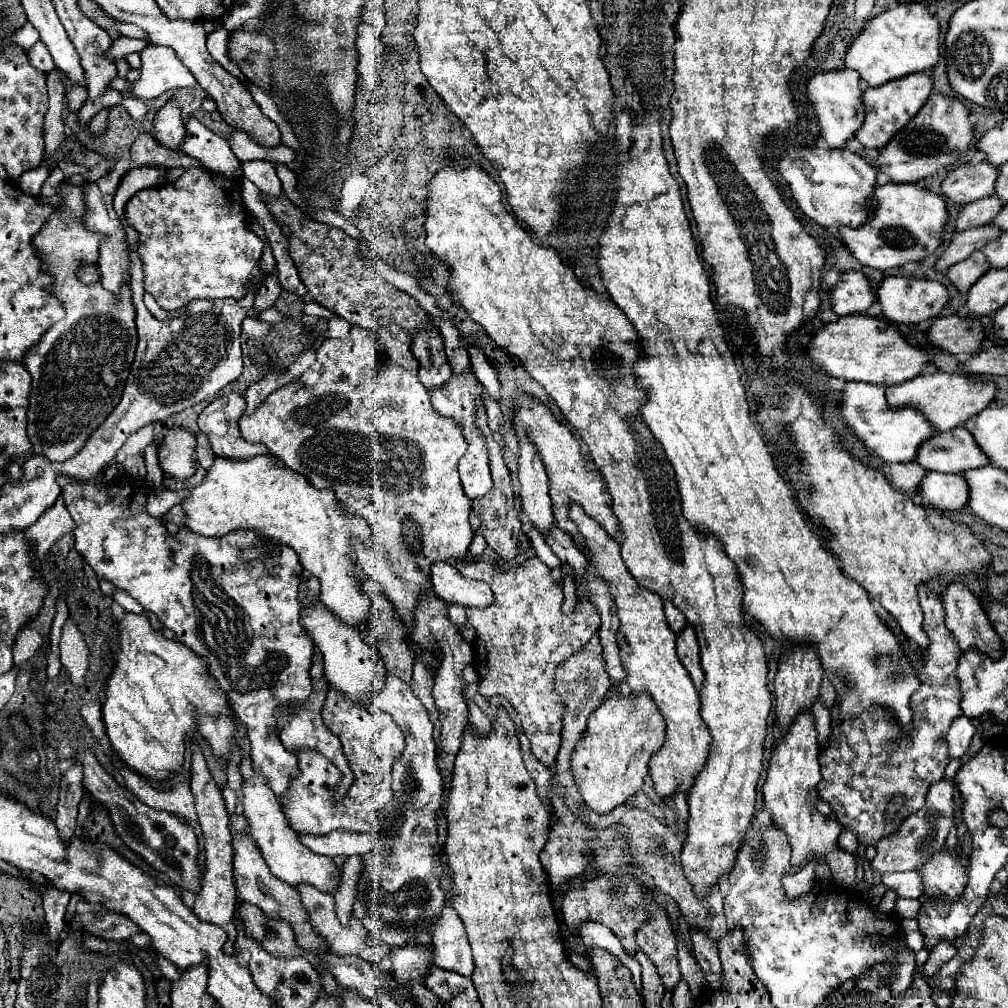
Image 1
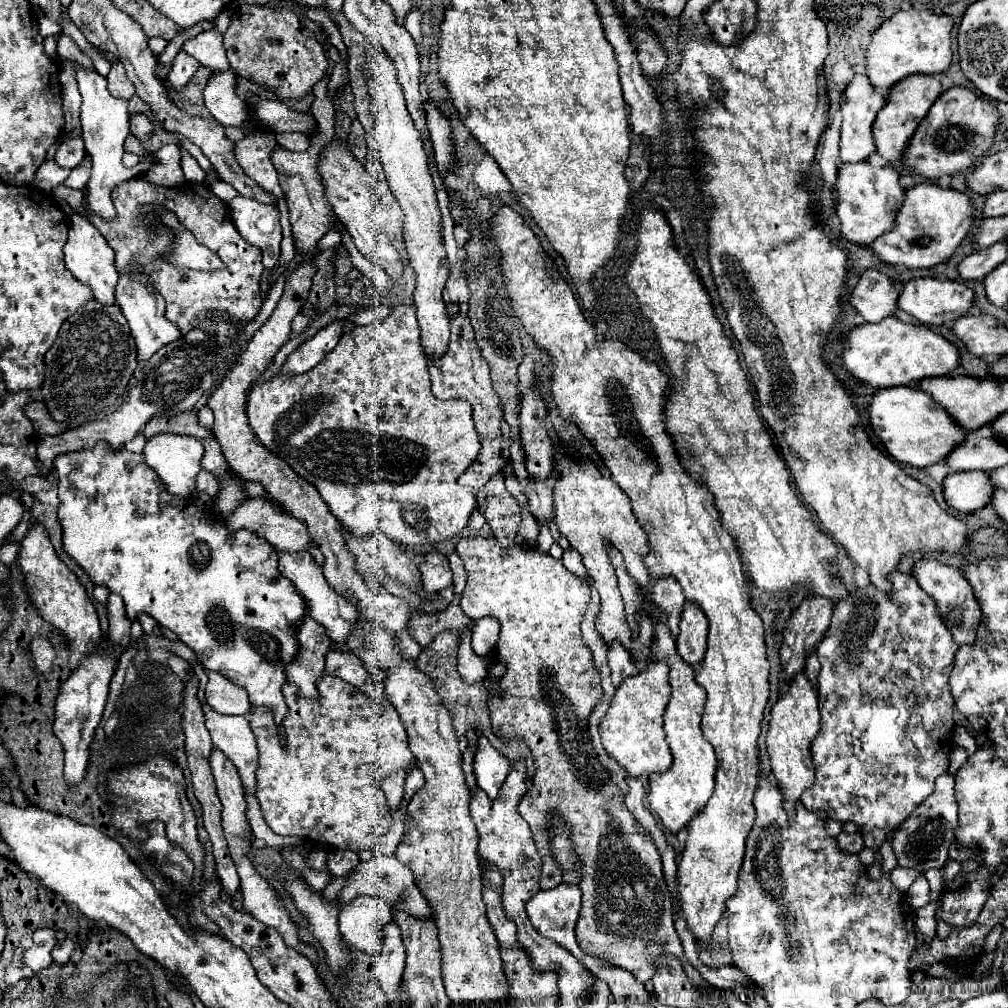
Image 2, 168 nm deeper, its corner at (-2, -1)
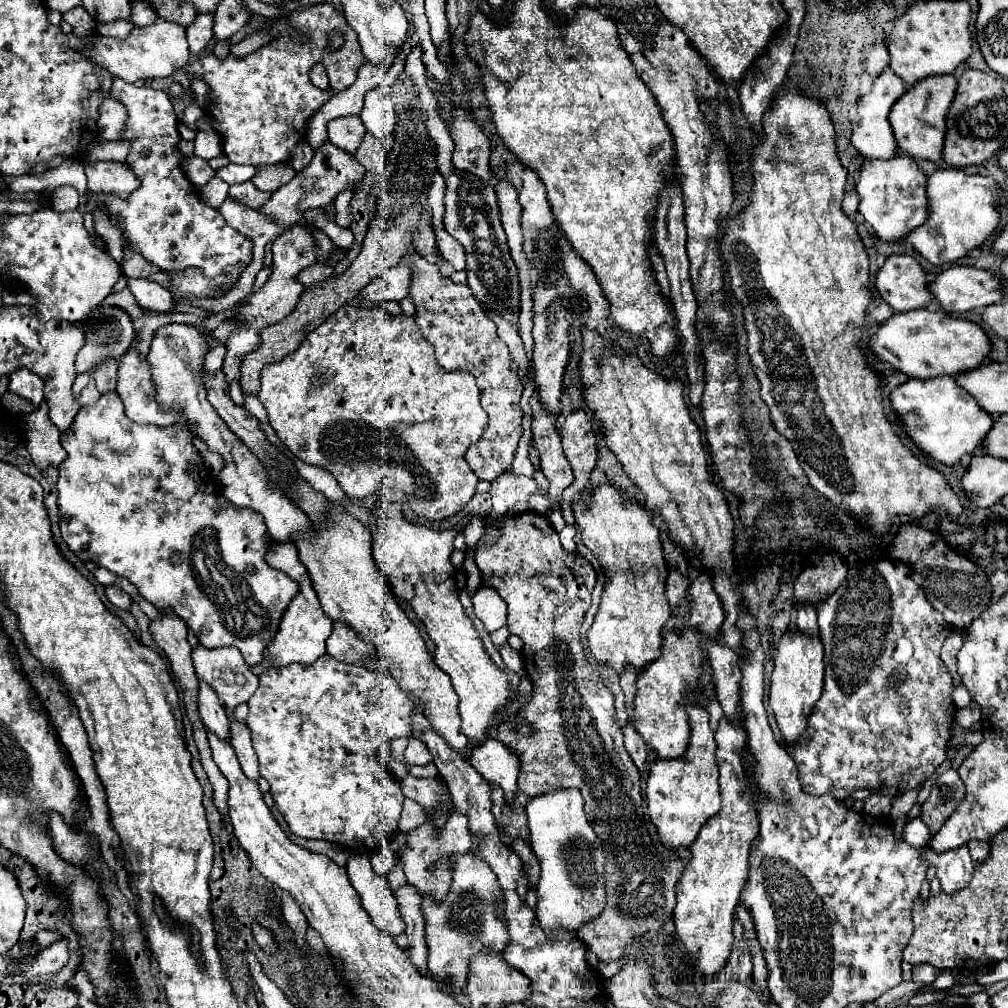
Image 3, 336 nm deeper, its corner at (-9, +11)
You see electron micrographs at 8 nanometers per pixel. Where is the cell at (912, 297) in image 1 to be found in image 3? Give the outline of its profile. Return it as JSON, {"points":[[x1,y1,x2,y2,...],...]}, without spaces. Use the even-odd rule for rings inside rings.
{"points":[[951,266,949,270,941,272,931,282,929,288,931,288,935,300,941,304,941,308,951,314,959,314,959,312,967,312,967,310,975,310,975,308,987,308,991,304,997,304,1005,296,1001,278,997,274,993,274,989,270,973,268,973,266]]}

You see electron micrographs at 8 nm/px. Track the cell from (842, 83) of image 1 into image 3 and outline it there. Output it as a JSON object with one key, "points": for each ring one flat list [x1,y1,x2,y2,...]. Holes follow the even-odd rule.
{"points":[[885,70,875,82,873,88,867,96,863,96,857,104,857,116,853,120,853,136,851,142,857,148,857,152,869,160,891,160,897,156,897,142,889,124,889,110,893,108,893,104,907,92,905,82,895,76,893,70]]}

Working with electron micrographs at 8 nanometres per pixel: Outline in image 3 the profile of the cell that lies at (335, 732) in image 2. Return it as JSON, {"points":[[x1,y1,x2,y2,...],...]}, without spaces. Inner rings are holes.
{"points":[[329,654,319,656,313,664,305,666,305,664,289,664,289,666,279,666,279,668,269,668,265,672,261,672,259,676,261,684,257,688,257,692,249,698,249,716,247,716,247,726,251,730,253,736,253,748,259,756,259,772,261,776,271,784,271,794,275,798,277,808,281,810,283,818,287,820,289,828,293,834,301,836,301,838,311,838,311,840,327,840,327,842,337,842,343,844,351,850,355,848,365,848,365,850,373,850,377,846,385,846,387,842,391,844,393,836,397,834,397,822,401,816,401,806,403,806,403,792,399,788,399,782,391,776,391,772,387,772,387,766,377,762,377,752,383,744,391,744,395,738,411,738,409,736,409,700,407,696,401,692,401,688,397,686,397,682,391,676,381,676,373,670,367,670,365,666,355,666,355,664,345,664,335,660]]}

